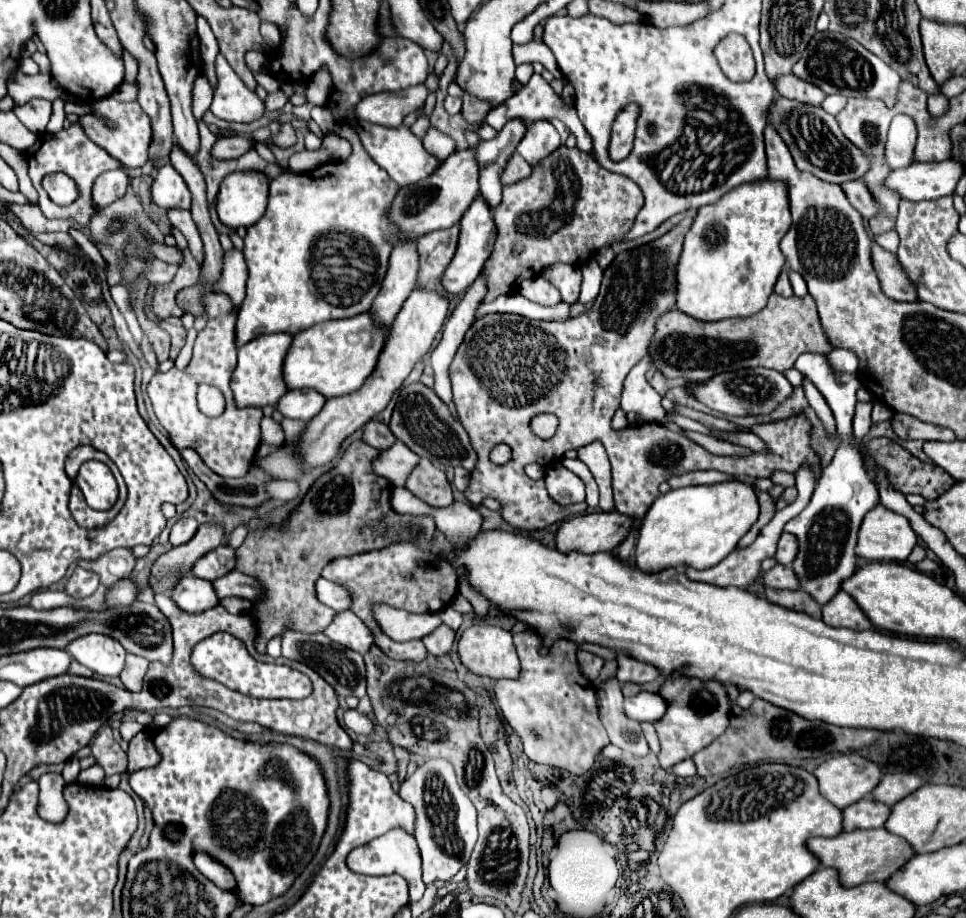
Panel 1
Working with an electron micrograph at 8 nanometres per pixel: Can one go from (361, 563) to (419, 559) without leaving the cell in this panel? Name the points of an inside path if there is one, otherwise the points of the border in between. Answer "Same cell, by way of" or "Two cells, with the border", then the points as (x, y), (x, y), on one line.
Same cell, by way of (401, 550)

